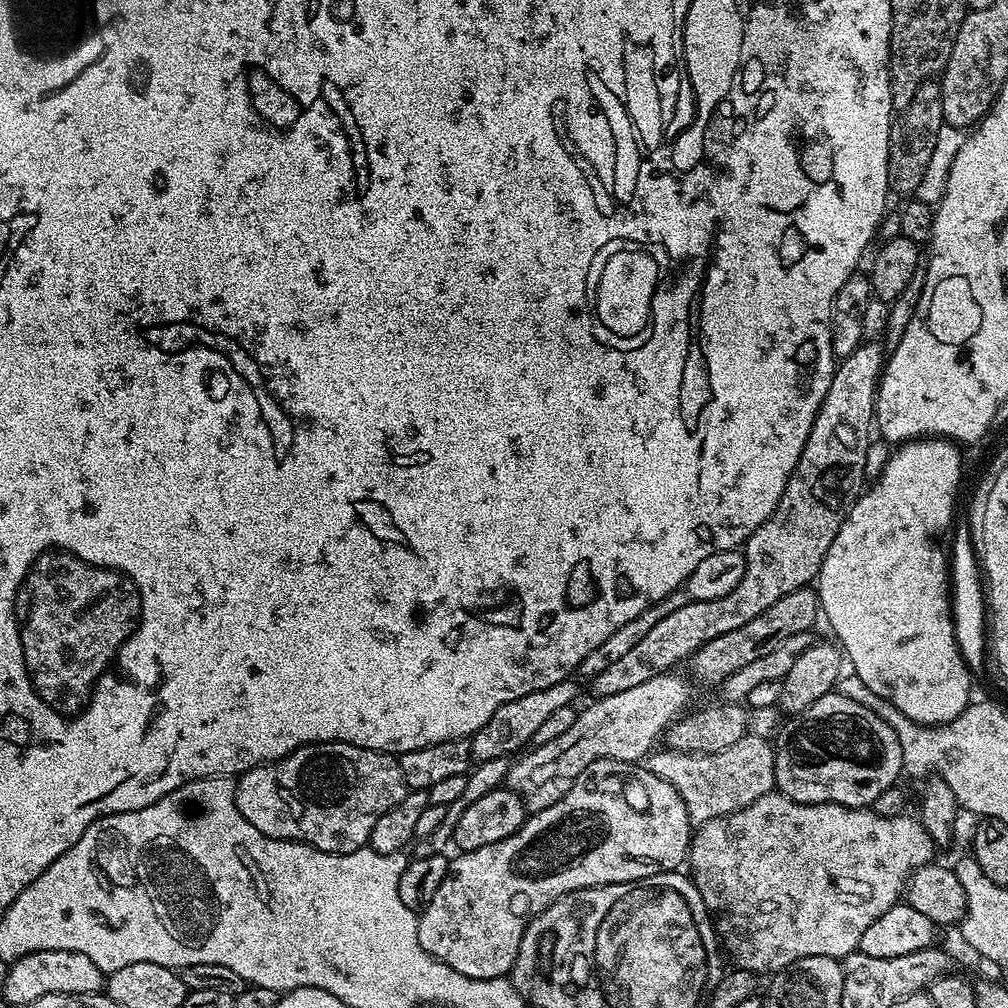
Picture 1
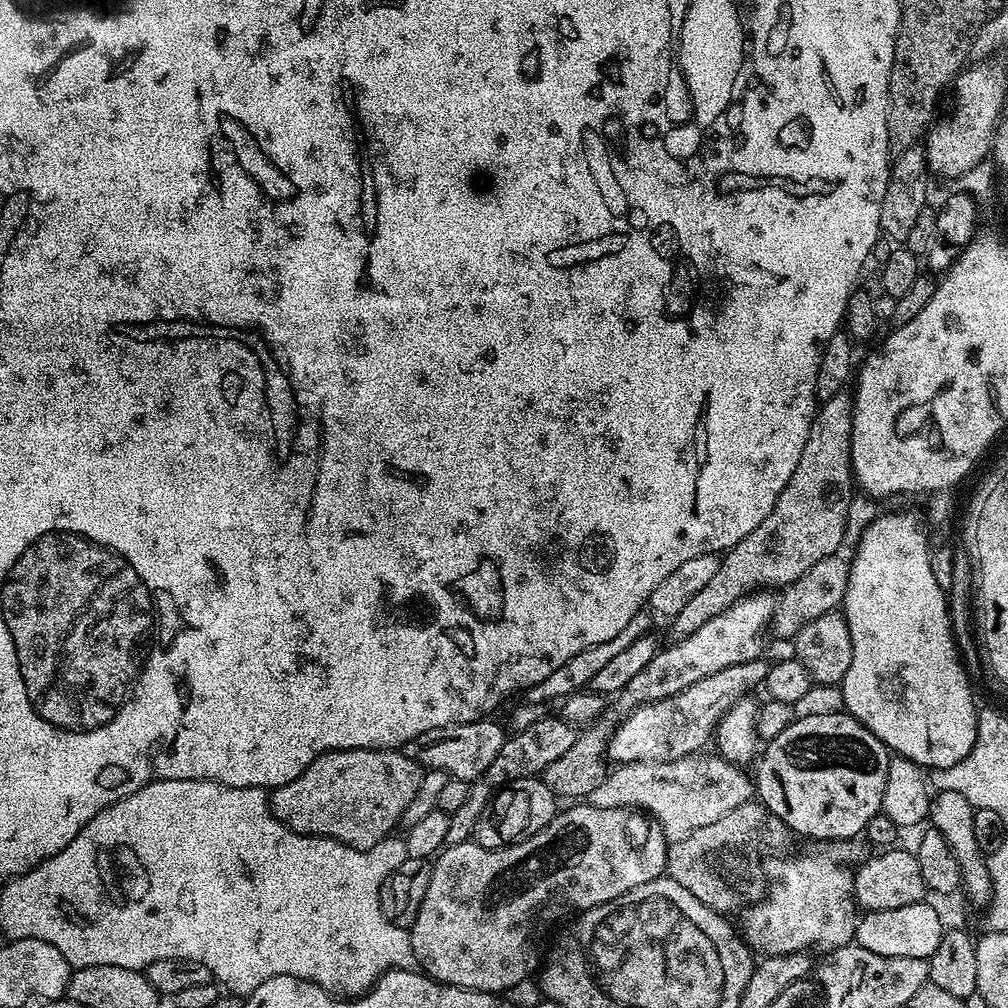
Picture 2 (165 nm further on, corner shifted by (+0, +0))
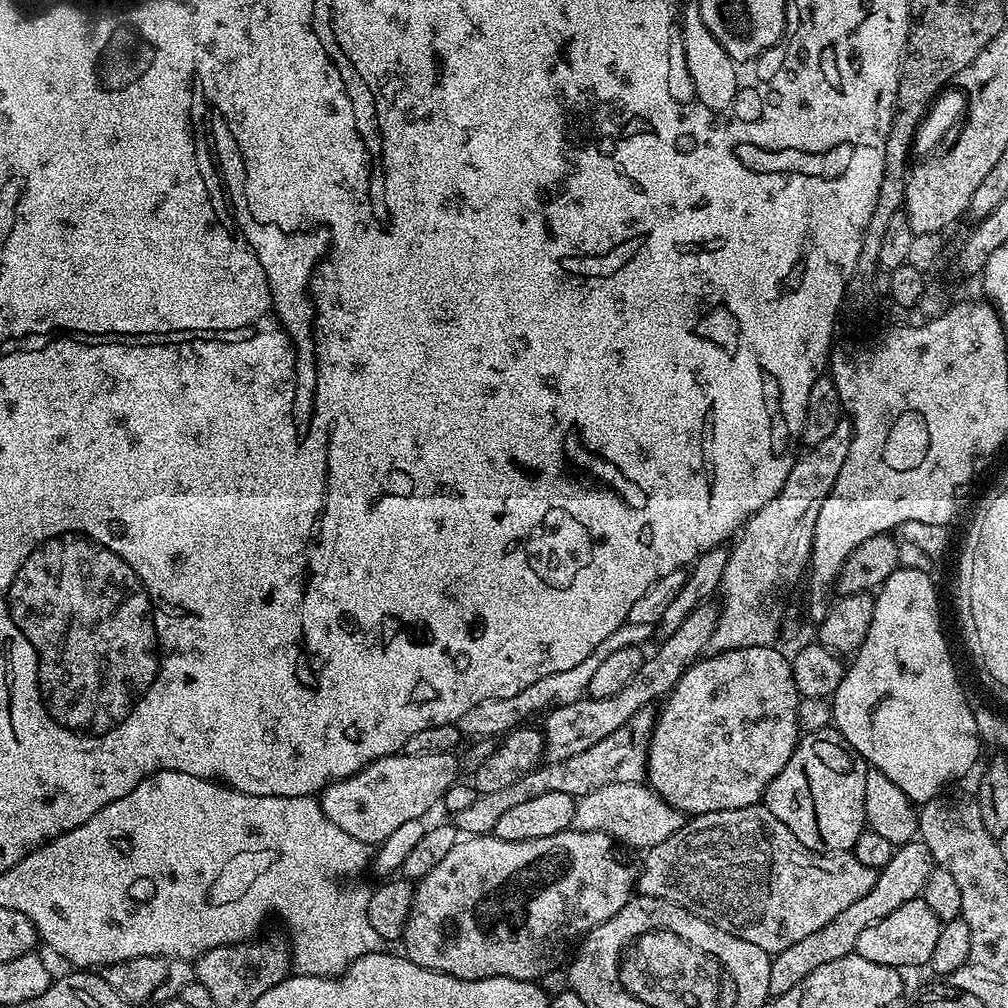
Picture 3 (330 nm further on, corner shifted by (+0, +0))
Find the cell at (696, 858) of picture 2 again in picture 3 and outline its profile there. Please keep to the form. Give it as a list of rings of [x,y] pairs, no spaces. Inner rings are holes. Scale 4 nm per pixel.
[[[763,803],[742,806],[738,810],[707,812],[701,816],[685,819],[678,831],[670,834],[670,838],[666,838],[666,842],[658,842],[658,846],[647,849],[643,856],[644,865],[641,866],[640,872],[638,868],[639,895],[653,896],[659,900],[682,906],[688,912],[693,912],[696,916],[709,920],[714,926],[718,926],[746,942],[754,942],[754,946],[762,946],[762,950],[766,950],[769,954],[786,950],[786,946],[794,946],[794,942],[806,938],[806,934],[814,934],[814,930],[822,930],[822,926],[826,926],[826,922],[830,922],[830,918],[842,914],[842,910],[846,910],[846,906],[853,904],[862,892],[868,891],[874,879],[869,868],[862,866],[862,862],[858,862],[858,858],[854,858],[851,851],[815,852],[806,846],[802,846],[802,842],[798,842],[798,838],[794,838],[794,834],[790,834],[787,826],[778,822],[778,818],[774,818],[774,814],[770,814],[770,810]]]

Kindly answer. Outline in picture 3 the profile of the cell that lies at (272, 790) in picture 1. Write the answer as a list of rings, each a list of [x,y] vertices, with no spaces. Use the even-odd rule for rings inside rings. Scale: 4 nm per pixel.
[[[452,752],[406,756],[397,754],[370,762],[361,772],[344,780],[334,780],[319,793],[320,809],[334,822],[369,846],[383,844],[398,826],[405,822],[424,820],[432,807],[443,801],[446,790],[461,775],[457,757]]]

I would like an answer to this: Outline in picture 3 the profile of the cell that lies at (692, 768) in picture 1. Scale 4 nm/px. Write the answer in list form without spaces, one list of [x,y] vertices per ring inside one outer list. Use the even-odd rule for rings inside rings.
[[[618,782],[602,786],[602,790],[594,790],[590,794],[579,797],[576,800],[576,809],[572,819],[572,828],[578,832],[604,832],[611,836],[613,841],[629,844],[632,848],[647,850],[658,846],[658,842],[666,842],[670,834],[674,834],[682,823],[682,813],[672,807],[657,794],[647,783]]]

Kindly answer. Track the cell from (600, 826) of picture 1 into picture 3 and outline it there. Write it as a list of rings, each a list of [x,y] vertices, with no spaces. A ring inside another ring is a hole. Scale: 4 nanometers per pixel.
[[[575,830],[522,842],[506,842],[498,839],[495,834],[457,839],[454,850],[450,850],[450,854],[446,854],[446,858],[442,858],[442,862],[438,862],[438,866],[434,866],[434,870],[430,870],[430,874],[415,881],[410,914],[402,937],[403,955],[418,966],[430,969],[431,972],[450,974],[454,978],[463,980],[481,980],[491,976],[501,976],[502,978],[539,982],[542,974],[547,974],[550,970],[559,968],[565,963],[566,957],[573,951],[574,941],[577,938],[583,937],[590,929],[597,928],[602,922],[614,918],[614,914],[618,914],[618,910],[622,910],[622,906],[626,906],[626,902],[632,899],[634,895],[633,869],[631,872],[630,869],[623,868],[616,861],[616,852],[612,847],[614,847],[612,837],[604,832],[578,832]]]

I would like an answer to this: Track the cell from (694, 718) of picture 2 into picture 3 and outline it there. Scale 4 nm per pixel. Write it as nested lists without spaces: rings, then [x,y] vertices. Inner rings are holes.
[[[651,707],[638,710],[626,726],[614,730],[602,742],[590,746],[590,750],[582,750],[582,754],[574,754],[574,758],[544,762],[518,778],[518,782],[510,782],[502,790],[482,792],[467,810],[458,810],[454,813],[454,823],[461,833],[468,836],[486,836],[496,831],[498,818],[510,810],[510,806],[518,806],[529,798],[538,798],[542,794],[561,792],[570,794],[573,798],[579,798],[590,794],[594,790],[602,790],[607,784],[618,782],[641,783],[648,775],[648,739],[652,737],[654,712]]]

